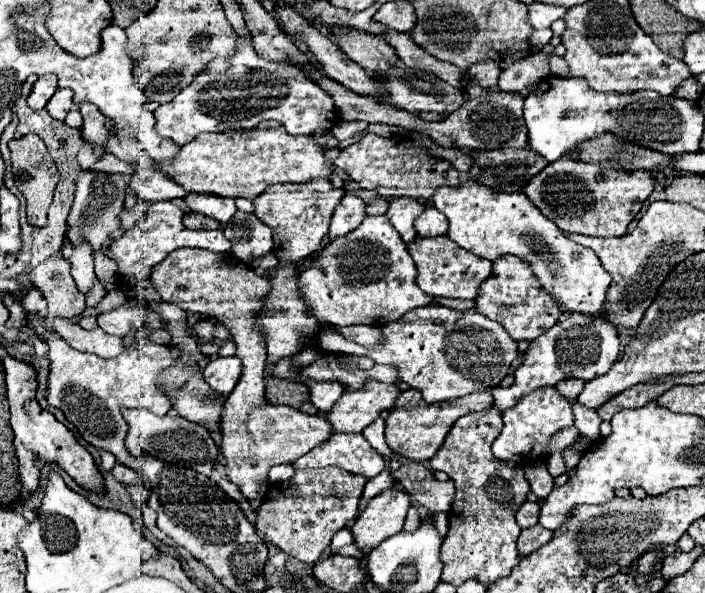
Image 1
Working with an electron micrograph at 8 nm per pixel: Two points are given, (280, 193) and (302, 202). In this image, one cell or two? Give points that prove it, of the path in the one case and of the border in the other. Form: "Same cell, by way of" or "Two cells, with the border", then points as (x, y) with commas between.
Same cell, by way of (291, 200)

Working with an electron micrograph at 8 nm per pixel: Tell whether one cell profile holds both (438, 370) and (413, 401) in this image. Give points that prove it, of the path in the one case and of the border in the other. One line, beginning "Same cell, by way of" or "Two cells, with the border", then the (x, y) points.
Two cells, with the border (405, 388), (411, 387), (421, 391), (423, 400), (429, 404), (461, 399), (463, 396), (468, 396), (473, 392), (481, 390), (490, 391)

